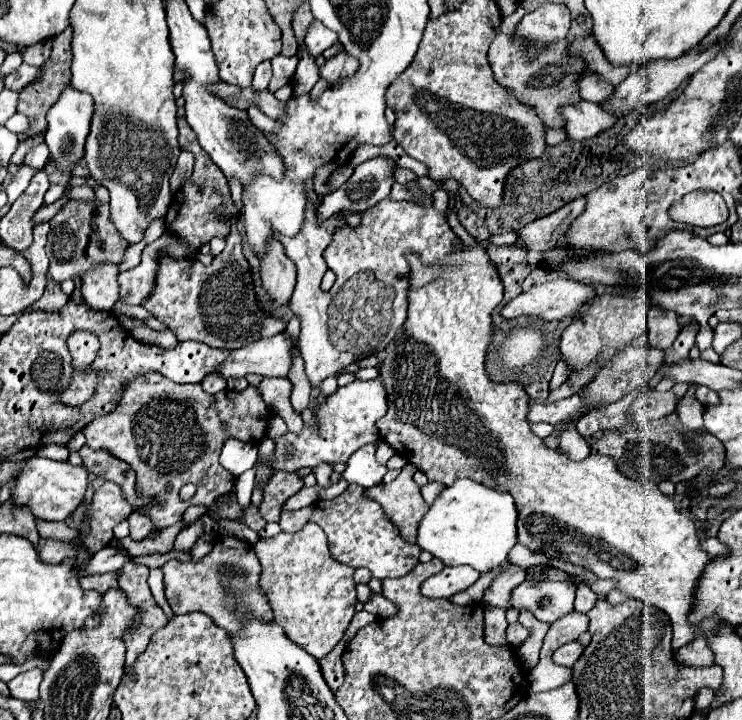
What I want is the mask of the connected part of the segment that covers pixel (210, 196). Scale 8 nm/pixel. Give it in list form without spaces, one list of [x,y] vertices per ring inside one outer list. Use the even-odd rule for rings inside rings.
[[[184,108],[178,110],[178,128],[180,128],[180,136],[178,136],[180,146],[184,150],[194,152],[196,164],[192,176],[174,196],[174,202],[166,214],[166,228],[176,232],[180,238],[186,238],[190,246],[200,248],[204,242],[212,238],[226,238],[230,230],[228,218],[240,218],[240,210],[236,208],[230,196],[230,188],[228,188],[228,180],[224,178],[224,172],[208,158],[208,154],[204,154],[204,150],[200,150],[200,144],[196,142],[196,134],[192,134],[192,128],[184,118]]]

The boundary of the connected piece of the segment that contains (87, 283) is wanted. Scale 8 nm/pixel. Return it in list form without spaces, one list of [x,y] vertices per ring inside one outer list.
[[[110,262],[100,264],[96,270],[88,270],[82,278],[82,296],[94,310],[112,310],[114,302],[120,296],[118,286],[118,268]]]

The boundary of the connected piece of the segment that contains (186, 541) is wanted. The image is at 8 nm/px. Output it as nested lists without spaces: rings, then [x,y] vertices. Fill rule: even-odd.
[[[198,518],[189,527],[183,529],[174,542],[173,550],[189,552],[196,540],[204,534],[204,527],[201,518]]]

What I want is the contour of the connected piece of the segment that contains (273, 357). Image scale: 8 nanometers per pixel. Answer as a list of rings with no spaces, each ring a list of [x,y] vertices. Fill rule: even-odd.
[[[280,332],[272,338],[252,342],[250,346],[232,350],[230,356],[214,372],[224,380],[244,378],[248,374],[260,376],[288,376],[290,354],[294,340]]]

